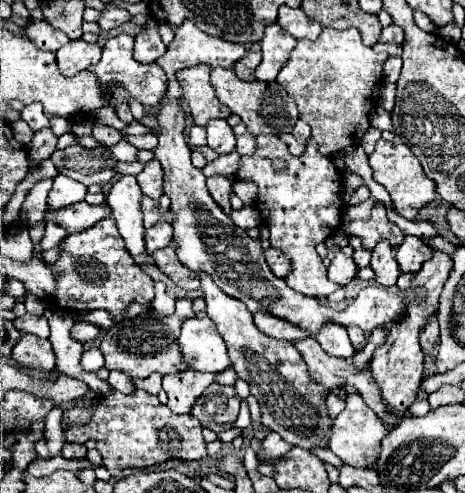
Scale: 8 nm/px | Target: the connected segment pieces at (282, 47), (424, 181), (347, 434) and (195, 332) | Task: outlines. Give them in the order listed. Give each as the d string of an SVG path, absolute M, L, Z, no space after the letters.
M272 23L266 27L260 45L262 45L262 63L256 69L256 79L274 81L278 71L290 59L290 53L296 47L296 39L290 33L284 33L284 29L278 23Z
M380 139L376 143L376 151L370 155L370 165L374 169L374 181L386 187L386 191L392 197L394 209L402 217L414 219L422 207L426 207L428 203L436 199L436 183L424 175L420 161L414 157L414 153L404 143L400 141L390 143L390 141Z
M348 395L346 409L334 419L332 437L330 437L330 451L334 451L346 465L362 467L362 469L376 469L376 459L380 455L380 441L388 435L388 429L384 423L364 405L364 399L360 395Z
M202 315L184 321L180 333L180 349L184 361L202 373L220 373L232 367L232 361L226 353L226 345L222 337L216 333L216 325L212 319Z

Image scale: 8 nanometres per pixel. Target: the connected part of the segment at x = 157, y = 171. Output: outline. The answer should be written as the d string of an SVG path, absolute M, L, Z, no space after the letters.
M156 159L148 161L144 171L138 173L136 179L138 179L138 185L144 195L148 195L152 199L160 199L160 195L162 195L162 167Z

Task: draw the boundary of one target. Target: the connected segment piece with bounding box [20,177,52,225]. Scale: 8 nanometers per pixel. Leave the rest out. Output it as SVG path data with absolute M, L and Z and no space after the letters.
M46 177L42 181L38 181L34 185L34 189L30 191L30 195L26 195L26 201L22 205L22 213L20 217L24 221L30 221L30 225L36 225L44 219L44 213L46 213L46 197L52 189L52 179Z

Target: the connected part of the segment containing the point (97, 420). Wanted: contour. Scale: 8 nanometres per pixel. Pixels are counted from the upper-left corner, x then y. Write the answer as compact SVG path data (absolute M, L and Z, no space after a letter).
M136 389L132 395L110 391L110 395L102 397L88 425L66 429L64 435L68 443L86 443L88 439L94 439L96 449L102 455L102 465L112 477L118 477L124 469L152 467L168 459L196 461L206 457L206 441L202 437L200 421L192 415L180 417L172 413L156 395L142 389Z

